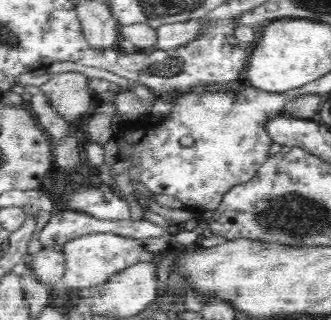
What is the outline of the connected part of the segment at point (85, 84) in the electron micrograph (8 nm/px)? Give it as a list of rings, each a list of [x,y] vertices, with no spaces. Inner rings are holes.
[[[79,71],[50,74],[51,77],[40,89],[47,92],[58,113],[67,121],[73,121],[85,114],[93,94],[89,87],[90,78]]]

